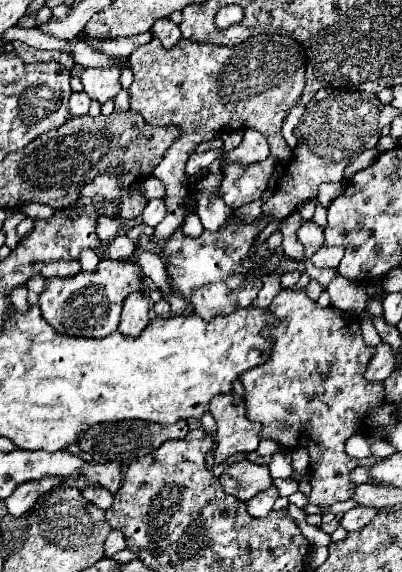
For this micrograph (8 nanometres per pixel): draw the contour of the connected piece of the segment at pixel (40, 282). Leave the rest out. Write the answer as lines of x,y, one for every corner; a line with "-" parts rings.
35,276
35,280
31,280
31,284
27,288
29,288
29,302
33,306
37,306
41,292
47,288
47,278
45,276

